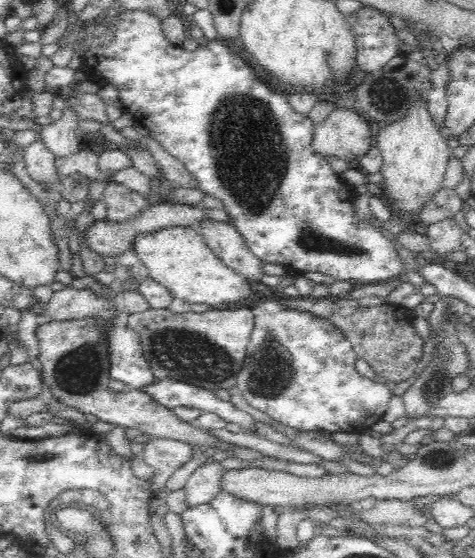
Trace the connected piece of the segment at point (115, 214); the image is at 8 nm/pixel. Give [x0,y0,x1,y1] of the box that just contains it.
[101,179,148,222]

